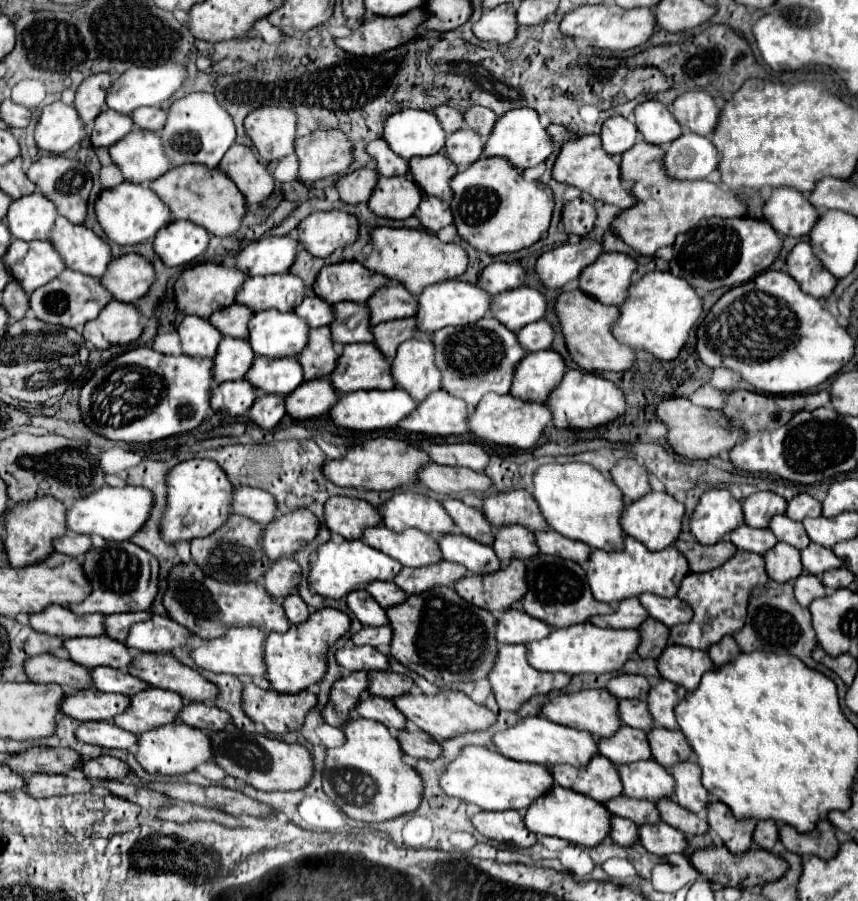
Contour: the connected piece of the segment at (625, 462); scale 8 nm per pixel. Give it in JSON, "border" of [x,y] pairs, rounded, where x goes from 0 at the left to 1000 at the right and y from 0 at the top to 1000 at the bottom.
{"border":[[[738,508],[721,511],[712,522],[712,533],[719,537],[719,542],[726,546],[728,553],[742,555],[745,550],[752,550],[759,542],[754,535],[754,522],[745,517]]]}

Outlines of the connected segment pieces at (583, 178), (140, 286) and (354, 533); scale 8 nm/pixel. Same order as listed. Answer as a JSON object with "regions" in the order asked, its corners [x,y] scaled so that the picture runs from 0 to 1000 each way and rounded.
{"regions":[[[[693,149],[691,151],[677,151],[672,155],[656,160],[656,164],[649,173],[649,180],[645,184],[645,198],[656,202],[656,204],[672,206],[672,209],[677,209],[677,213],[686,215],[689,220],[700,222],[705,226],[721,229],[726,233],[742,226],[740,224],[742,220],[738,218],[738,213],[726,206],[726,200],[724,200],[724,193],[721,193],[721,180],[703,166],[700,153],[693,151]]],[[[146,282],[129,291],[129,300],[118,309],[120,317],[141,335],[167,331],[181,313],[178,293],[164,282]]],[[[388,550],[379,557],[379,584],[400,597],[421,597],[418,590],[442,579],[442,568],[425,555]]]]}

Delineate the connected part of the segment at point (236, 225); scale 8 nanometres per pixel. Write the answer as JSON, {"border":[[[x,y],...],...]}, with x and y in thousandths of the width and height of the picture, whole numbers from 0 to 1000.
{"border":[[[213,182],[213,184],[199,186],[195,193],[178,200],[176,211],[181,211],[185,220],[199,231],[202,242],[223,244],[225,249],[237,251],[244,260],[251,260],[258,264],[281,257],[283,242],[290,235],[288,222],[276,209],[276,204],[255,186]]]}

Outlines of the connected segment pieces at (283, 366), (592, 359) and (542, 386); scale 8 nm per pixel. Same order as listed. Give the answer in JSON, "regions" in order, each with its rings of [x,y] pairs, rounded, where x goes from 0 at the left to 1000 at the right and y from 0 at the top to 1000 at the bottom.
{"regions":[[[[300,395],[286,420],[293,422],[293,426],[297,426],[304,435],[337,440],[353,424],[353,406],[344,395]]],[[[661,322],[661,324],[654,324],[649,333],[649,346],[652,346],[652,357],[659,371],[663,393],[677,408],[686,413],[691,411],[693,413],[707,413],[707,411],[728,413],[742,402],[742,391],[714,373],[712,364],[721,355],[721,346],[724,346],[719,340],[700,337],[698,333],[684,329],[677,322]]],[[[619,391],[614,400],[605,404],[605,413],[600,413],[600,426],[596,428],[596,437],[605,440],[607,444],[638,446],[640,437],[654,426],[659,413],[661,404],[652,391]]]]}

